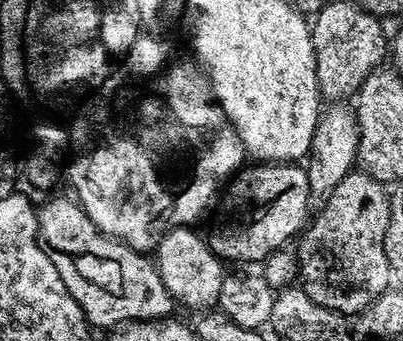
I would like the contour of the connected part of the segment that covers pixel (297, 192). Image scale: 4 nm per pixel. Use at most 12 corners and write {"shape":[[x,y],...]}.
{"shape":[[296,162],[236,173],[210,236],[224,262],[264,262],[310,213]]}

